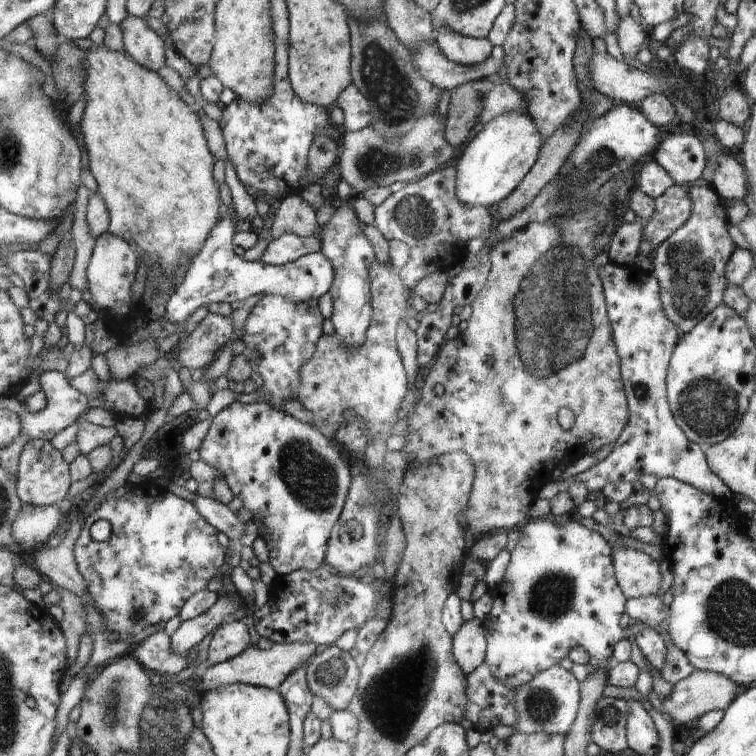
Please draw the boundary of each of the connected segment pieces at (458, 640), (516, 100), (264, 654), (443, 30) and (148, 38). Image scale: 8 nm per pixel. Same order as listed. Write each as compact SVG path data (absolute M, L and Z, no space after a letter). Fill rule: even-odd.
M472 618L460 626L453 635L453 653L457 663L468 676L477 666L485 662L487 652L486 629L482 621Z
M508 83L494 85L482 98L482 110L478 114L478 122L485 125L502 114L522 110L527 110L527 106L521 92Z
M286 642L273 643L270 648L259 649L257 646L249 648L228 662L210 665L207 672L201 672L201 682L205 691L228 684L242 683L245 685L256 685L269 689L277 689L280 684L298 668L306 665L320 648L312 642Z
M445 26L436 29L435 43L448 60L460 64L486 62L492 52L488 39L467 37Z
M134 15L128 16L121 24L125 48L142 66L154 71L164 68L166 62L166 42L150 26L151 19Z

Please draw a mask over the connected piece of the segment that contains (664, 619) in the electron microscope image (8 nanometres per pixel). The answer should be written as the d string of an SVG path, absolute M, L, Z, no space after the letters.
M659 596L628 598L626 614L653 629L667 629L668 622L670 622L670 608L662 602L662 598Z

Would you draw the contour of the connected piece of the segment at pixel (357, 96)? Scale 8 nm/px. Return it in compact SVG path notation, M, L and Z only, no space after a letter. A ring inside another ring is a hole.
M346 87L340 94L337 106L342 108L344 113L342 125L344 131L359 131L370 126L372 116L370 116L368 100L359 88Z

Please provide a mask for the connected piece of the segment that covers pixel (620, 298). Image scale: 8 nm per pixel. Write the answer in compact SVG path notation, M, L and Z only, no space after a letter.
M612 261L600 266L598 274L602 284L606 284L605 304L610 304L610 320L614 320L613 340L618 340L618 352L622 352L621 376L622 380L626 380L625 392L630 392L630 428L621 432L613 450L604 460L562 482L546 484L540 490L540 498L551 499L556 493L567 490L572 480L583 482L589 492L593 492L601 491L608 483L632 483L650 474L657 479L677 478L706 494L731 502L734 494L729 485L709 467L704 448L682 432L668 408L668 360L680 336L661 304L657 277L651 269L640 268L636 264L619 265Z

